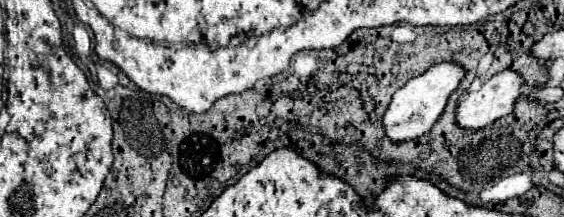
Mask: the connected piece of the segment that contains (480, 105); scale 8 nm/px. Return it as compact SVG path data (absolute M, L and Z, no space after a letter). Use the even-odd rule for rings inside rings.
M506 69L502 73L496 73L494 77L490 77L490 81L486 81L478 91L468 93L458 109L456 109L456 121L460 127L466 129L482 129L486 125L492 125L496 119L502 119L506 115L510 115L514 111L514 105L520 97L520 89L524 87L524 77L512 69Z

